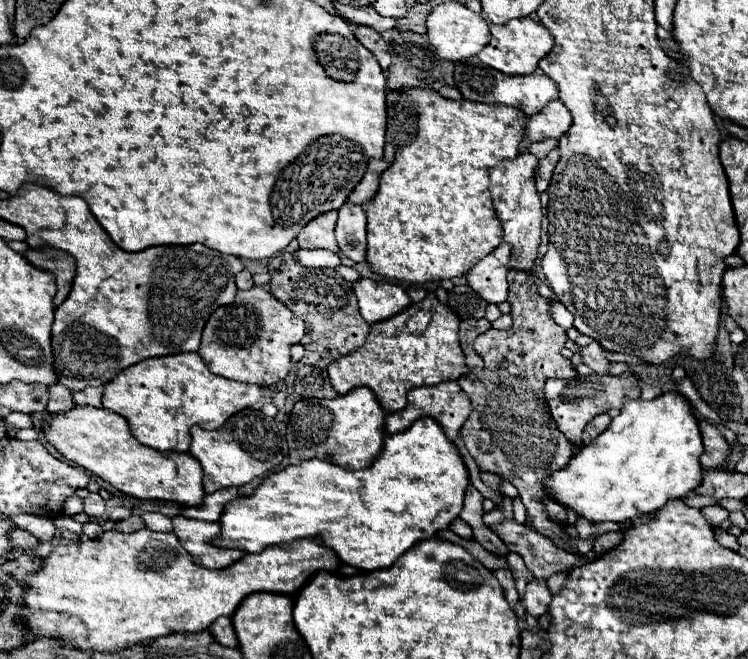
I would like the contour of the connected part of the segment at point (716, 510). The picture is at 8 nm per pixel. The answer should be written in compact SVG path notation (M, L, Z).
M716 505L716 507L704 507L704 509L702 509L702 515L704 515L704 519L706 519L712 527L718 527L722 521L726 521L726 519L730 517L730 513L728 513L724 507L720 507L720 505Z

